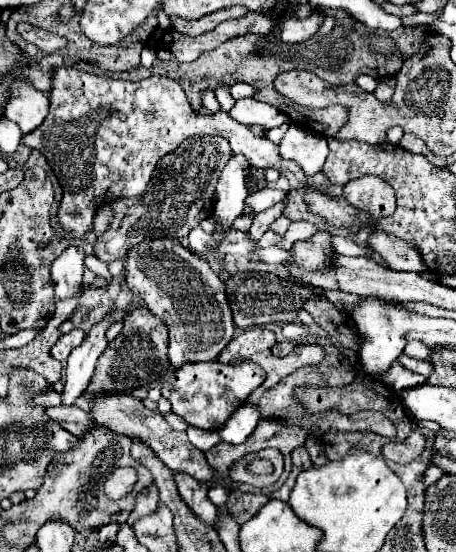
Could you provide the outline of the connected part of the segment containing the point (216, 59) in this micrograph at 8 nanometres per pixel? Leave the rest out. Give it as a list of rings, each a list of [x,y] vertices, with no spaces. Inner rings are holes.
[[[358,24],[358,26],[352,26],[352,28],[334,26],[328,36],[312,36],[312,38],[296,42],[296,44],[284,44],[280,40],[268,40],[268,36],[260,36],[260,34],[246,34],[246,36],[236,36],[236,38],[220,44],[212,52],[200,54],[200,58],[194,60],[194,62],[158,60],[158,62],[154,62],[154,66],[160,66],[164,76],[174,78],[182,86],[182,90],[186,90],[186,96],[188,96],[194,110],[200,110],[204,90],[208,90],[208,88],[216,90],[218,84],[232,86],[236,82],[246,82],[246,84],[256,88],[256,94],[252,98],[276,106],[296,124],[301,124],[306,128],[310,126],[310,130],[316,130],[316,132],[324,134],[326,138],[336,138],[338,130],[348,120],[348,112],[344,108],[310,110],[310,108],[298,106],[298,104],[290,102],[288,98],[284,98],[280,92],[276,92],[274,78],[280,72],[298,68],[298,70],[308,70],[316,76],[322,76],[330,84],[348,84],[348,82],[354,82],[360,74],[368,74],[368,76],[374,76],[376,80],[380,80],[380,78],[386,78],[386,76],[394,76],[404,64],[402,58],[416,54],[420,50],[420,46],[424,44],[424,38],[428,38],[428,34],[430,34],[428,24],[426,26],[414,26],[414,28],[400,26],[400,30],[392,32],[392,38],[396,40],[398,56],[386,58],[382,54],[376,54],[364,42],[364,34],[366,34],[364,30],[366,30],[364,24]],[[260,42],[266,44],[262,50],[258,50]]]

